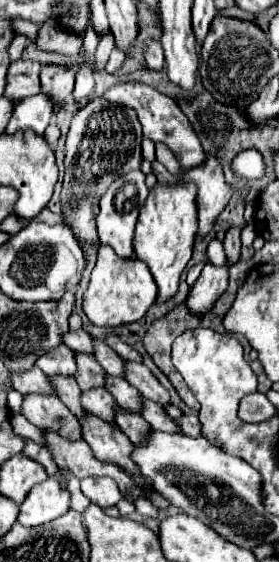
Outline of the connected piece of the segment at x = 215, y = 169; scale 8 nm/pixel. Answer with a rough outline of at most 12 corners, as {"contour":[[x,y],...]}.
{"contour":[[216,158],[186,170],[184,182],[196,184],[198,236],[212,232],[228,206],[232,188]]}

